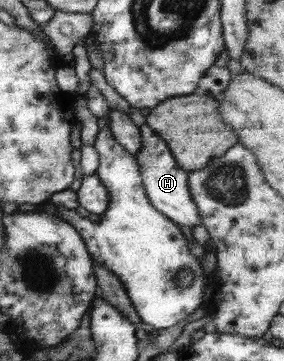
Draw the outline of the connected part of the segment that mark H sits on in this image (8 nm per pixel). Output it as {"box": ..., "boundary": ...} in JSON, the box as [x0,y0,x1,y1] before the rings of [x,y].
{"box":[136,124,202,228],"boundary":[[[149,124],[139,126],[142,137],[142,149],[136,156],[136,162],[140,164],[140,171],[147,191],[148,198],[169,219],[183,227],[194,228],[201,226],[202,215],[200,208],[192,198],[191,189],[188,187],[190,172],[182,168],[168,145],[160,138],[159,133]]]}

